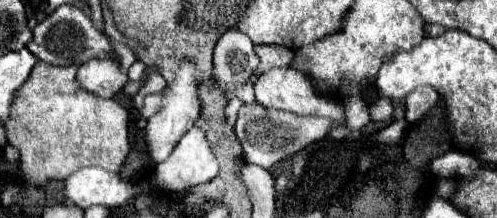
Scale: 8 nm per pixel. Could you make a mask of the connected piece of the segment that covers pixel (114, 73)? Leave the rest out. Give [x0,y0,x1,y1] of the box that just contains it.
[77,58,127,98]

